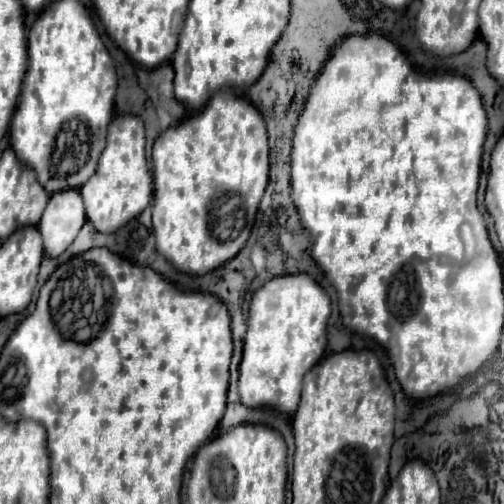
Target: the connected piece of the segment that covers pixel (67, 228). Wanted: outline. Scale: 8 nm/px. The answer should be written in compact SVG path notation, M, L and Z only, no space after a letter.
M64 190L50 196L38 230L44 240L44 252L58 258L86 224L86 212L78 190Z

